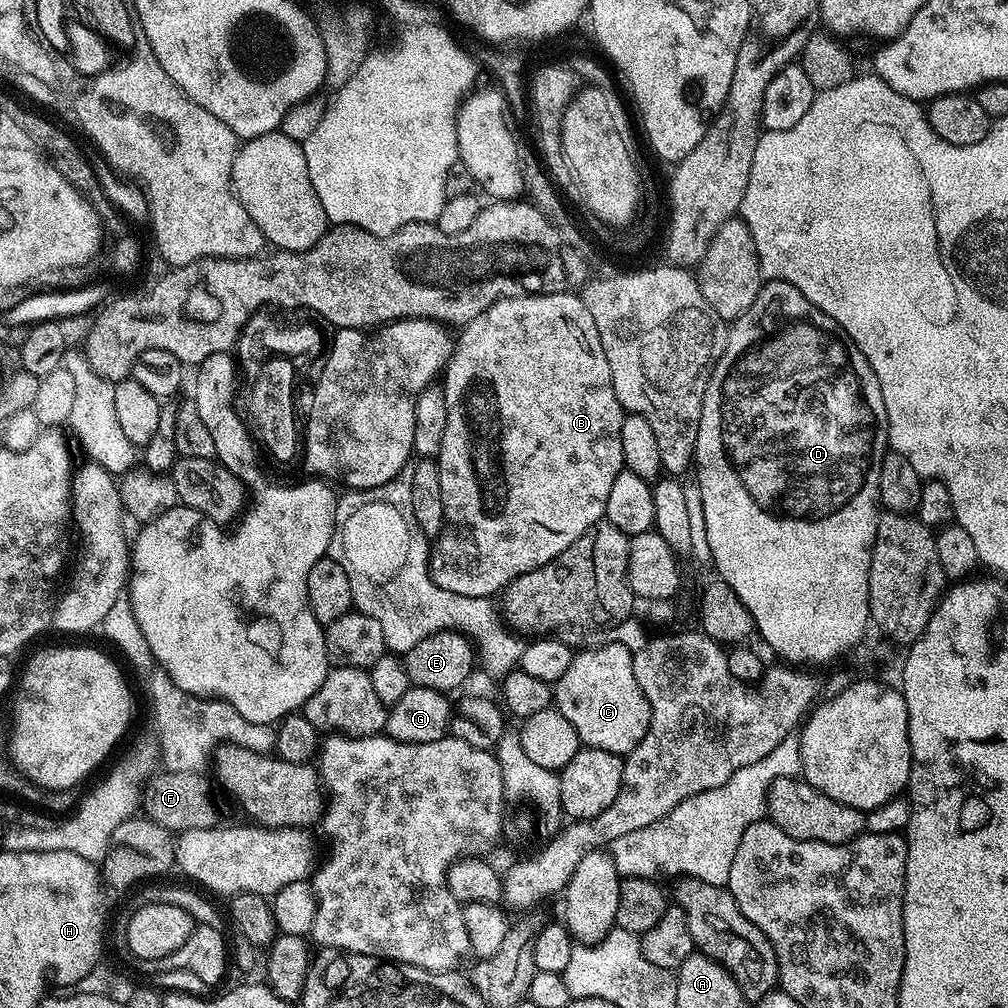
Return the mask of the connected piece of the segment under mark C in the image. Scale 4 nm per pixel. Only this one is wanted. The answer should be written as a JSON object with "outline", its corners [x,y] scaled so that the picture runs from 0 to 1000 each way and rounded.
{"outline":[[[610,637],[596,643],[583,643],[580,647],[572,646],[565,657],[565,665],[562,665],[550,680],[550,700],[563,713],[565,720],[573,724],[576,739],[608,746],[616,752],[641,732],[641,724],[645,720],[645,696],[641,696],[641,688],[637,688],[637,681],[633,681],[633,673],[629,673],[627,648],[621,641]]]}

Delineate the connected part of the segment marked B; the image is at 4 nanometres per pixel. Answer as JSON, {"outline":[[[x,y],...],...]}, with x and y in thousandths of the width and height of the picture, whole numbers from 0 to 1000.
{"outline":[[[542,290],[534,294],[507,294],[490,300],[474,315],[465,317],[454,329],[448,354],[438,373],[442,395],[442,431],[438,431],[438,446],[435,453],[438,474],[438,502],[440,503],[440,527],[432,533],[427,548],[429,575],[438,585],[459,591],[491,592],[499,588],[506,577],[534,562],[542,562],[565,538],[569,538],[585,522],[600,515],[601,494],[609,482],[609,474],[620,467],[617,454],[617,419],[621,412],[619,404],[609,391],[609,379],[605,375],[605,359],[601,359],[601,347],[597,347],[597,335],[593,335],[593,323],[585,315],[578,297],[566,290]]]}

